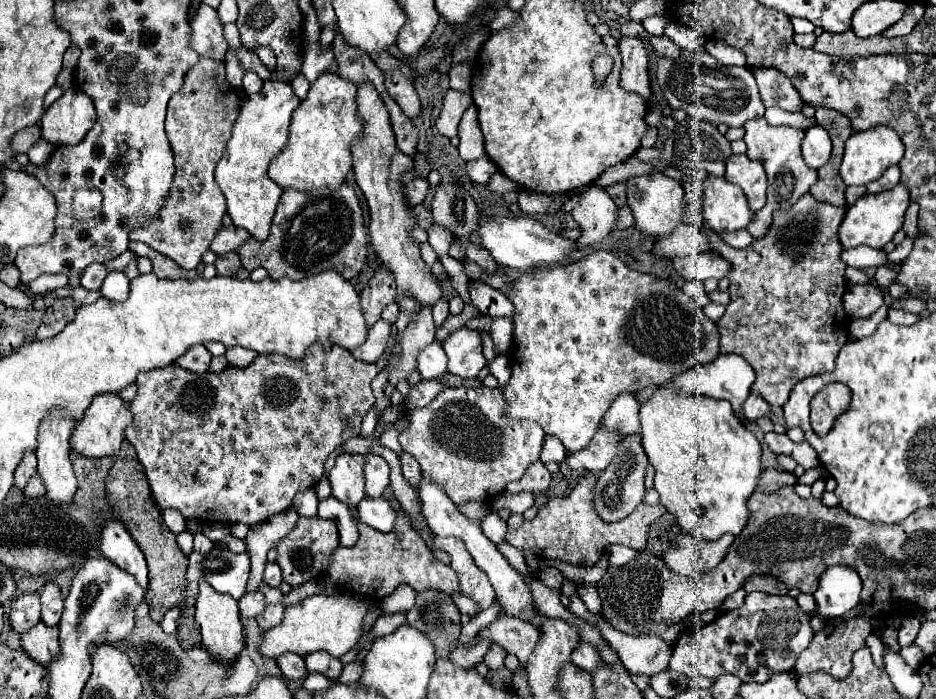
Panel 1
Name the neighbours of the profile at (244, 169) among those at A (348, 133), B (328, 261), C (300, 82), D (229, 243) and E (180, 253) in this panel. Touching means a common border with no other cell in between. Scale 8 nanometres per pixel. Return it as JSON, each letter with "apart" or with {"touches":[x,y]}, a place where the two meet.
{"A":{"touches":[281,150]},"B":{"touches":[271,220]},"C":{"touches":[293,90]},"D":{"touches":[243,228]},"E":{"touches":[223,154]}}

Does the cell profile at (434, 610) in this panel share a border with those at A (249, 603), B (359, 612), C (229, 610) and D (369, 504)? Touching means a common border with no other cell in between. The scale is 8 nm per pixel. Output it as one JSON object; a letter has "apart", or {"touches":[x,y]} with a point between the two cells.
{"A":"apart","B":"apart","C":"apart","D":"apart"}

